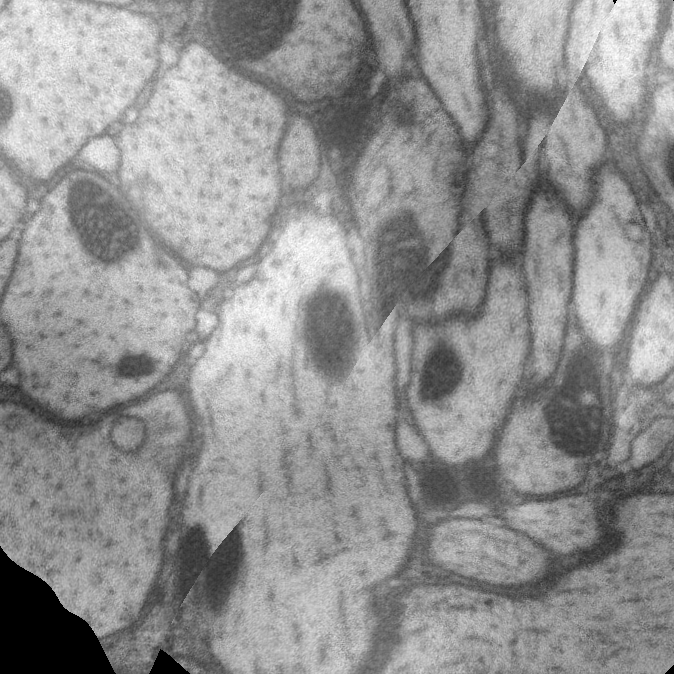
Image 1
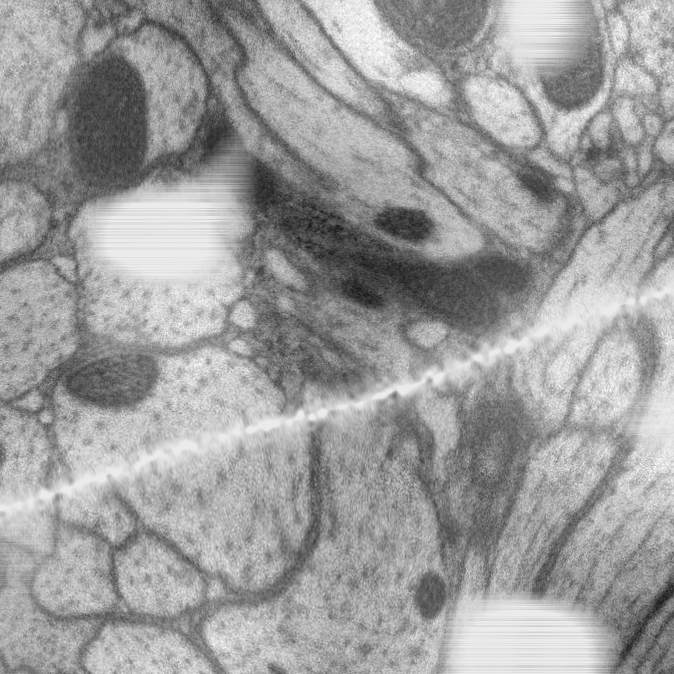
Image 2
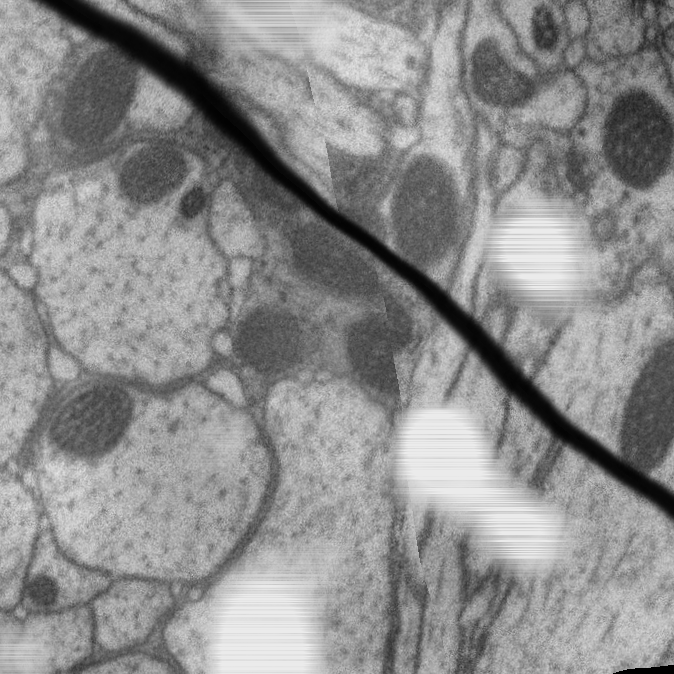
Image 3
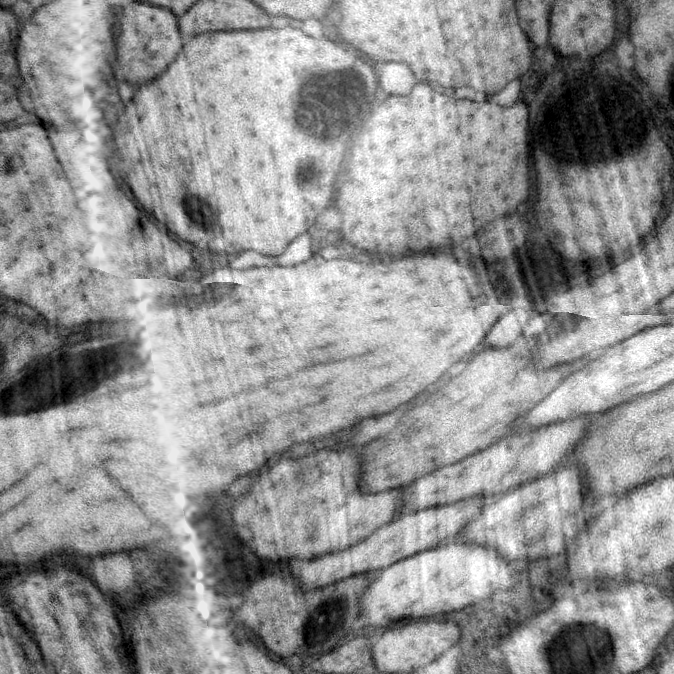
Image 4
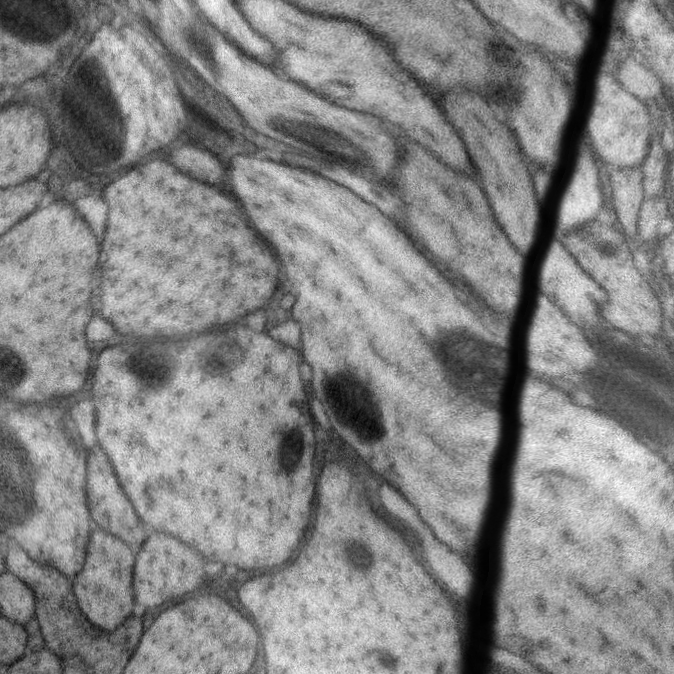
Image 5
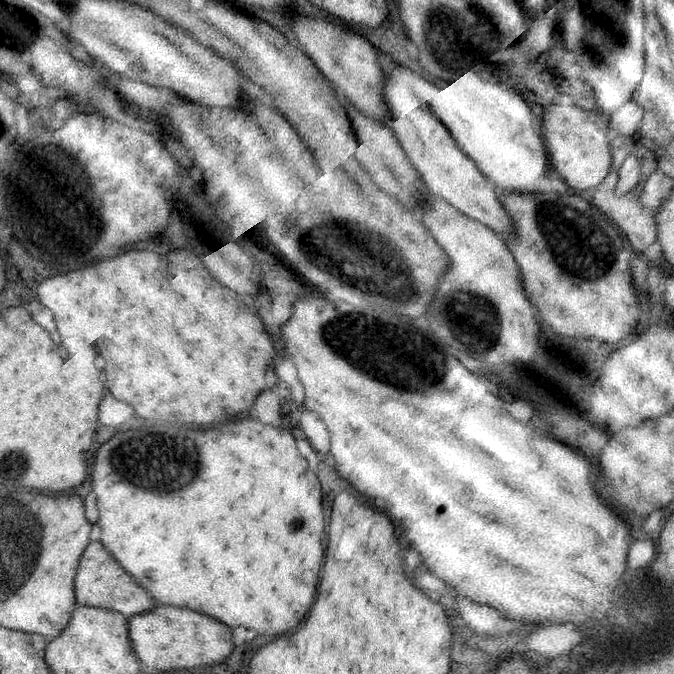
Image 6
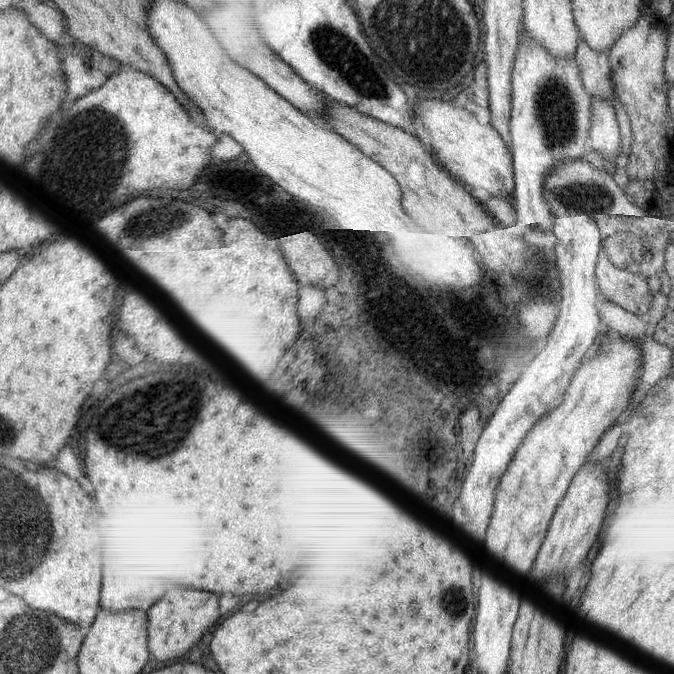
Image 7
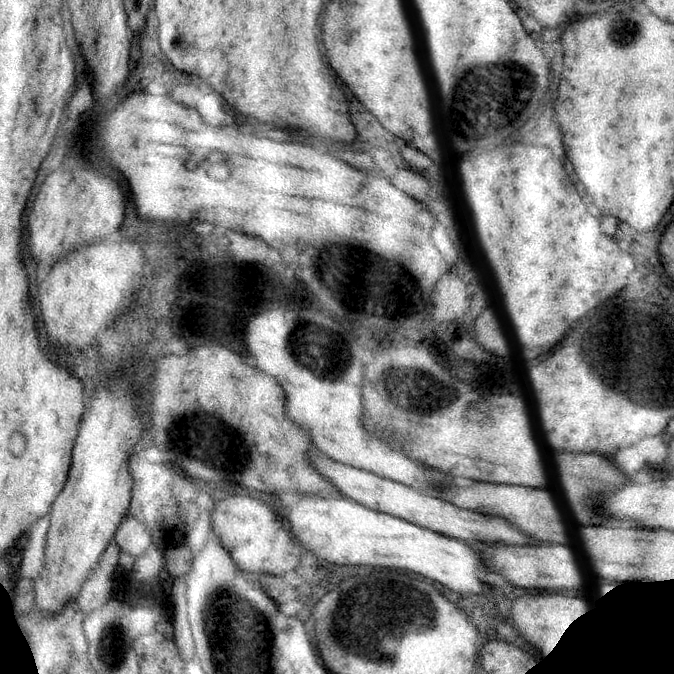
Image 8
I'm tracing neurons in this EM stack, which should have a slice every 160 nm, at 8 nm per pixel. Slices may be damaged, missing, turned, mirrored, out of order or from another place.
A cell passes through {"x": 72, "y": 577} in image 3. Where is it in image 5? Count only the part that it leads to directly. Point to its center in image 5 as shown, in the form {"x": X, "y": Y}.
{"x": 106, "y": 502}

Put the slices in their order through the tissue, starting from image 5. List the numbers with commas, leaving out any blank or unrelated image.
5, 4, 1, 6, 8, 2, 7, 3

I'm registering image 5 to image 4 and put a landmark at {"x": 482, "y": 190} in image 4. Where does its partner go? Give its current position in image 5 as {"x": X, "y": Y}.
{"x": 185, "y": 199}

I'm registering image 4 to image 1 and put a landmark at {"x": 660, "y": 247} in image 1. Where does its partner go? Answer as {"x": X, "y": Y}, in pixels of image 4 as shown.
{"x": 493, "y": 612}

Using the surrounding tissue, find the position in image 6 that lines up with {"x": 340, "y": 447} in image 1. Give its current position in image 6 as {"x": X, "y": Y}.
{"x": 474, "y": 444}

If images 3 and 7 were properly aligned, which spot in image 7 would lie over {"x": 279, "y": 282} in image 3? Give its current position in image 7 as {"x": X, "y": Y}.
{"x": 351, "y": 330}

